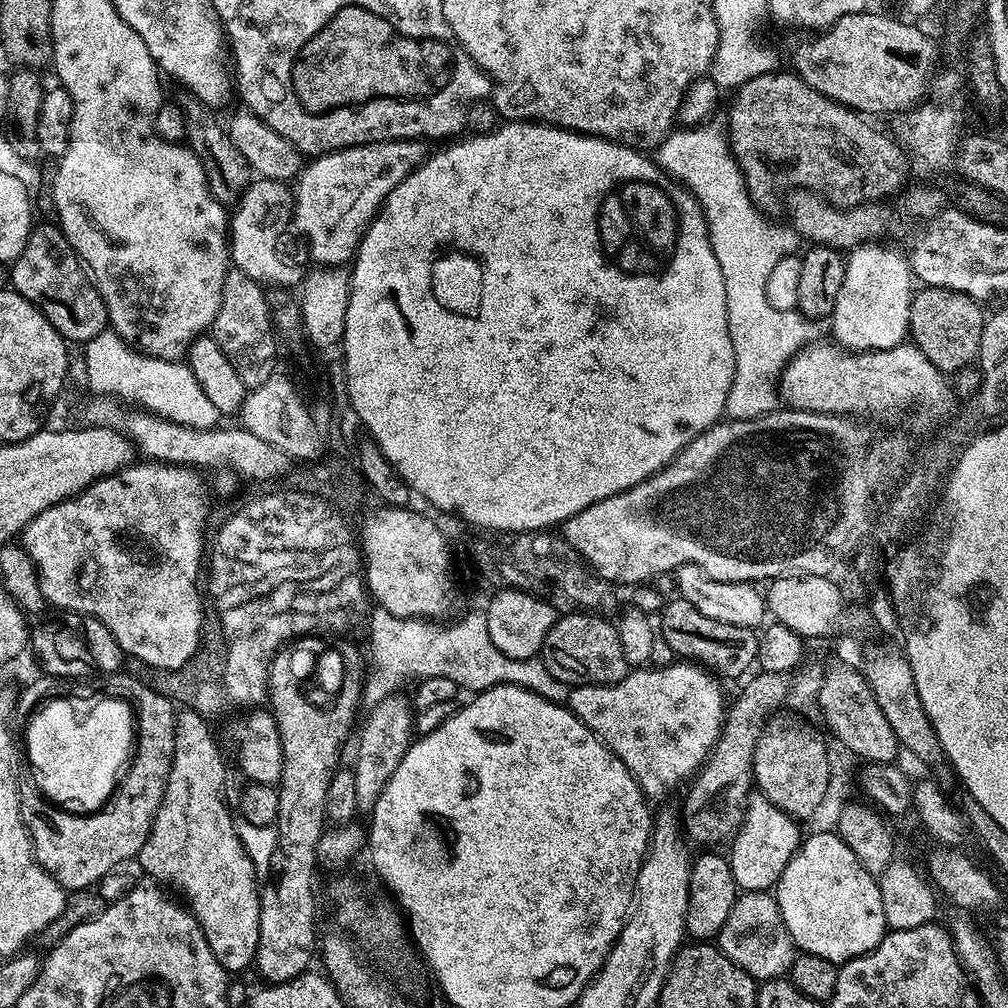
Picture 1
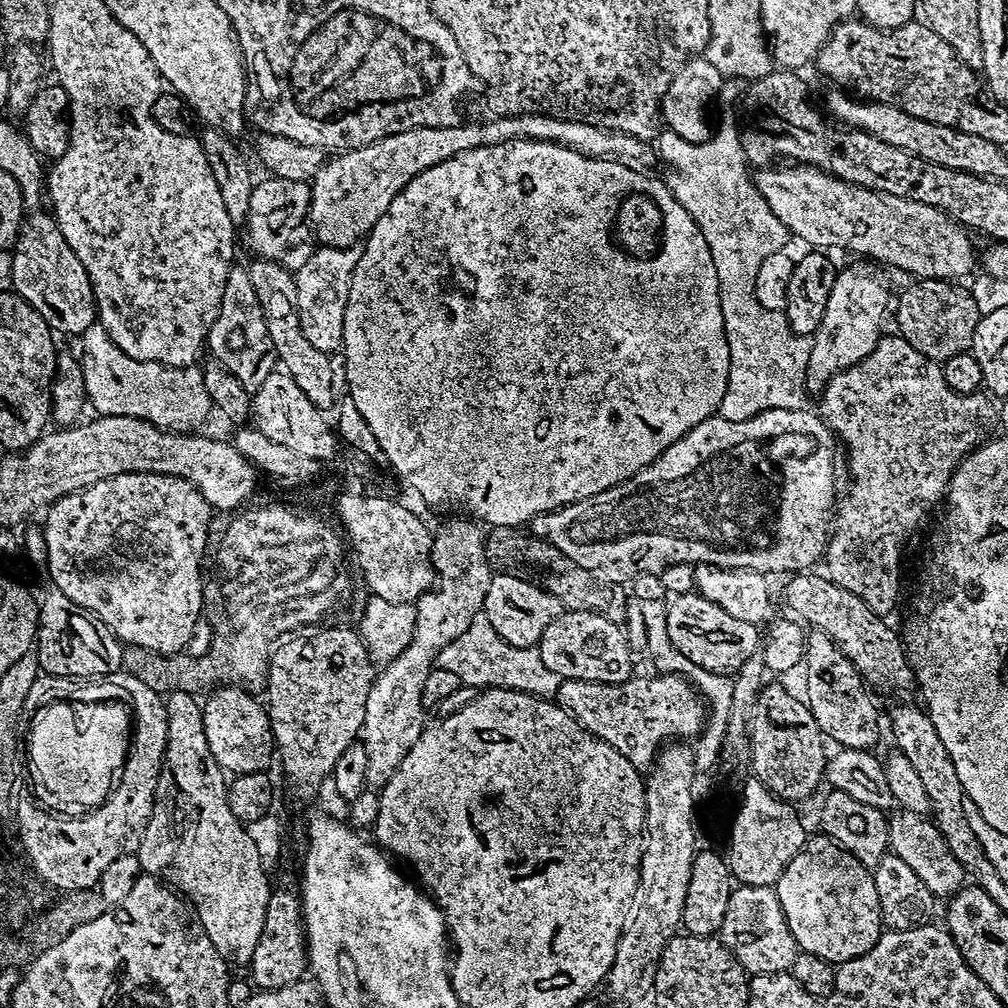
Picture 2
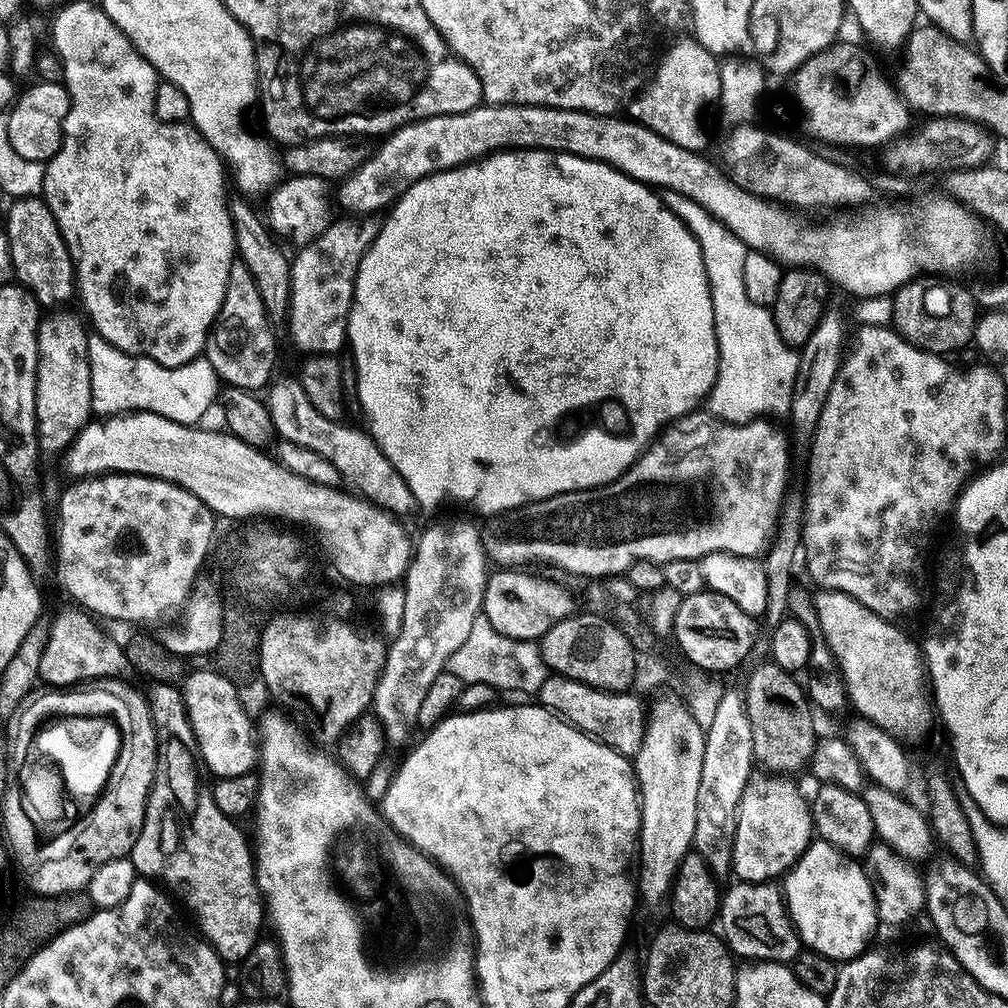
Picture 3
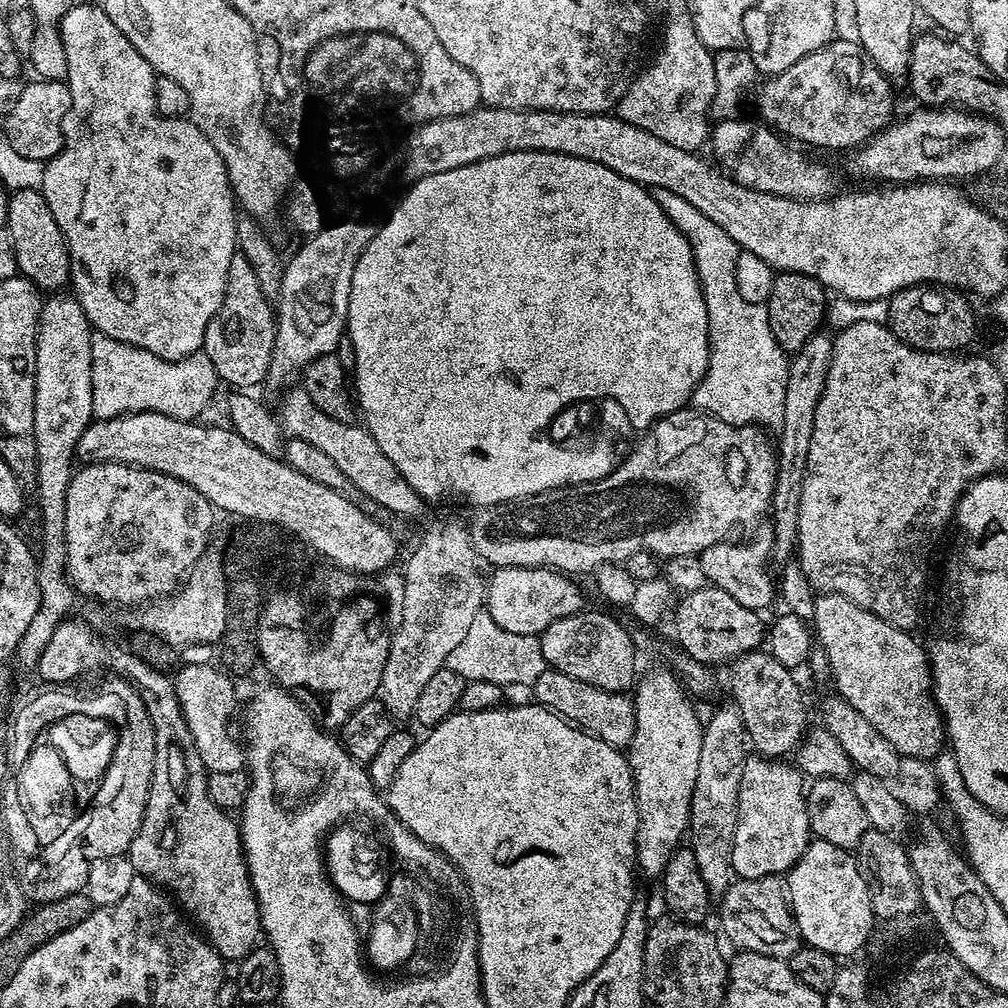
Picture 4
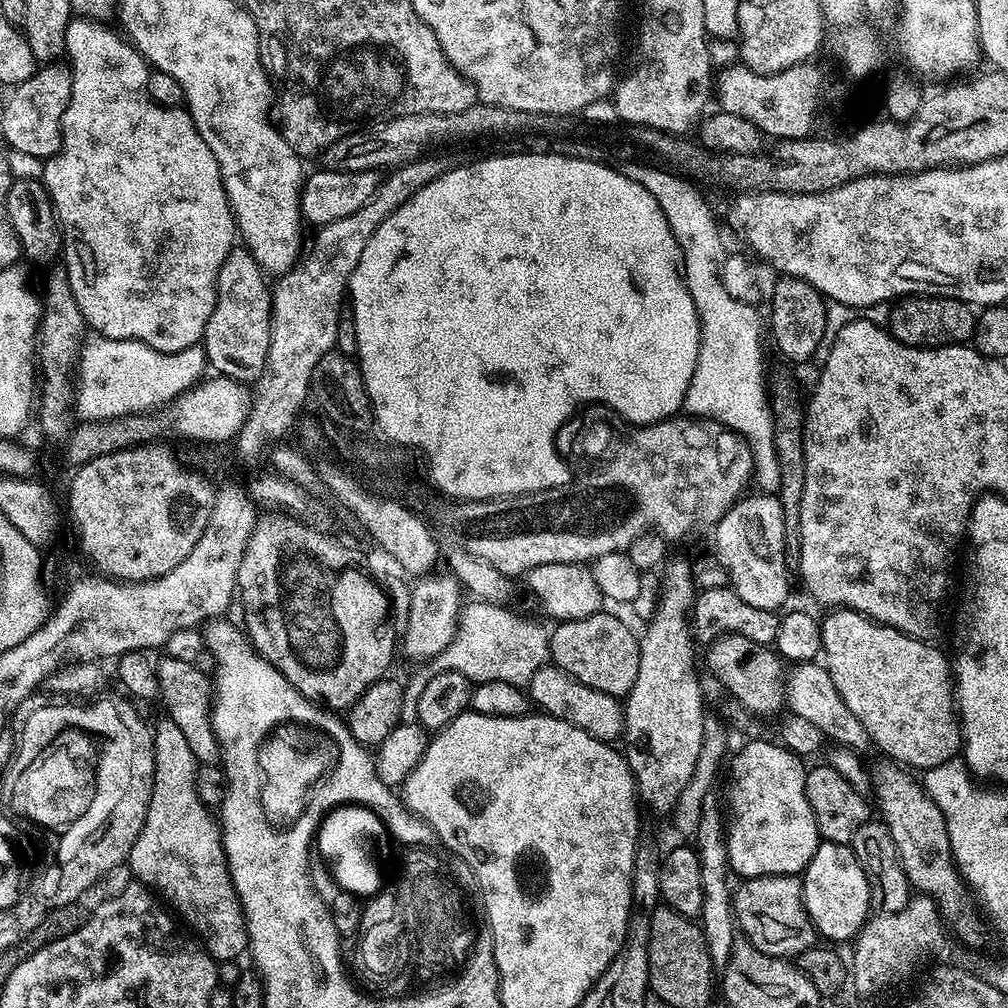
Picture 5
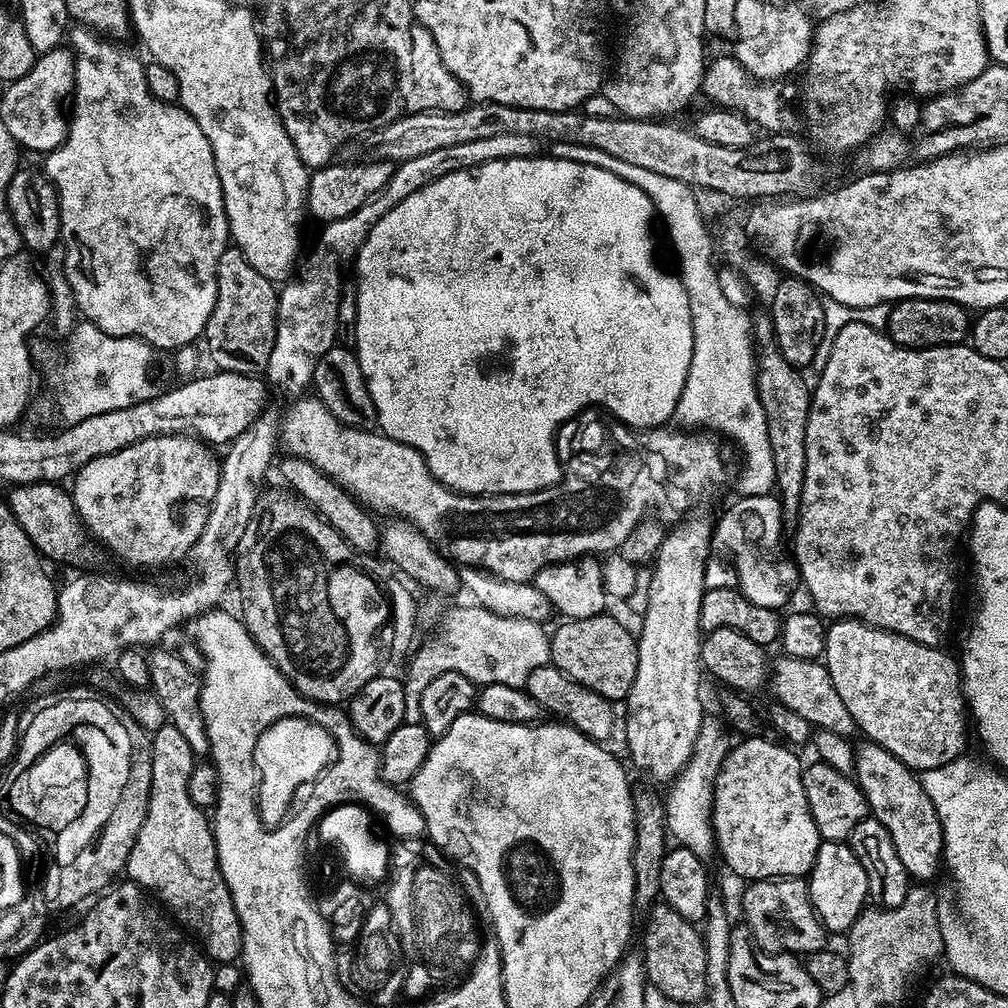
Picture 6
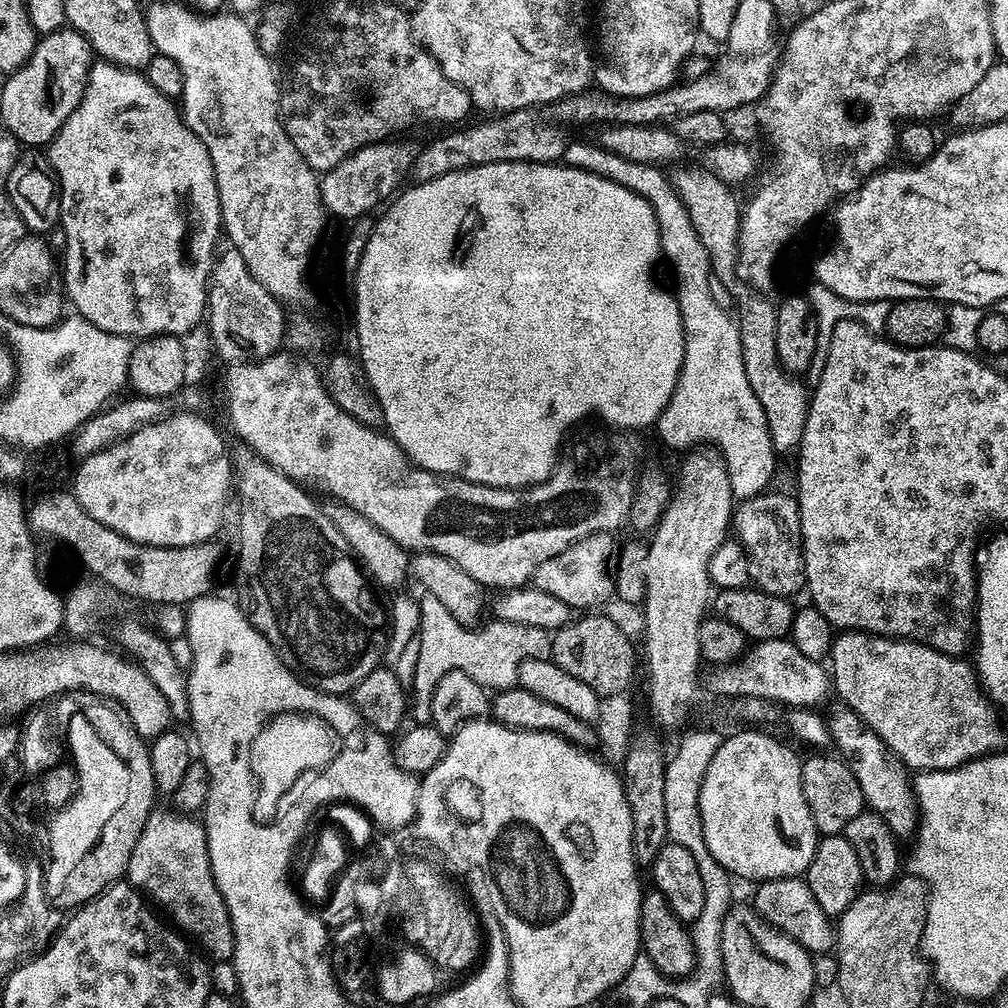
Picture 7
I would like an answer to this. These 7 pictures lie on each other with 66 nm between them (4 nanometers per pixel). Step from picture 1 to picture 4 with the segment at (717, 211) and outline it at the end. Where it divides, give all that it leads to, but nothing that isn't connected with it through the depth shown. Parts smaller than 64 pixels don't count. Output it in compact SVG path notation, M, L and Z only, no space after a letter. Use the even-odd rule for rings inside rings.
M665 188L655 189L658 206L674 222L676 229L690 242L700 289L708 315L708 370L693 394L691 403L709 416L737 426L779 425L784 419L789 357L778 346L770 330L768 310L763 304L751 304L738 294L736 263L742 249L698 206L678 198Z

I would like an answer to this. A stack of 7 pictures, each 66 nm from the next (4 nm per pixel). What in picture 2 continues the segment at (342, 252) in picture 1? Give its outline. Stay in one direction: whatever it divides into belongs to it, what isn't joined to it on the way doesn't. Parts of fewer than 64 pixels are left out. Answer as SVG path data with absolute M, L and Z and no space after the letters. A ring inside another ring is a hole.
M518 114L517 116L492 116L487 118L481 124L467 124L467 122L461 122L454 126L434 126L433 128L411 128L410 130L402 130L401 132L395 132L390 134L386 138L382 138L378 142L370 142L366 146L361 148L349 148L341 151L333 158L325 159L324 165L318 170L318 174L313 176L310 183L312 185L312 201L308 207L308 220L310 221L310 228L316 231L316 236L320 239L319 243L325 248L351 248L359 245L361 241L367 237L368 233L372 231L372 227L378 222L378 218L382 218L382 214L386 214L386 210L390 206L390 202L400 193L404 187L412 181L415 176L422 174L422 170L430 170L430 166L438 166L438 162L446 162L446 158L454 158L458 154L462 154L466 150L474 150L475 148L481 148L482 146L498 146L502 142L510 142L511 140L537 140L538 142L550 142L551 144L558 144L560 146L566 146L570 150L574 150L578 154L583 156L589 156L590 158L598 158L599 160L619 160L624 164L631 164L633 166L648 166L644 164L652 164L656 160L656 156L652 153L653 145L647 140L639 140L634 138L630 134L625 132L619 132L618 130L610 130L609 128L603 128L602 126L594 126L590 122L578 122L577 120L567 120L566 118L554 118L553 116L547 116L546 114Z

